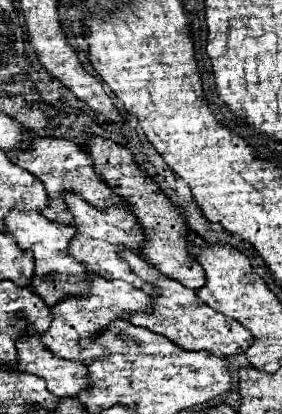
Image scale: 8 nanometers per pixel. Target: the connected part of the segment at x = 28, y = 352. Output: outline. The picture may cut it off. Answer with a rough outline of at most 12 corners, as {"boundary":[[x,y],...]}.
{"boundary":[[39,337],[17,341],[17,369],[47,381],[57,397],[85,387],[85,363],[67,361]]}

